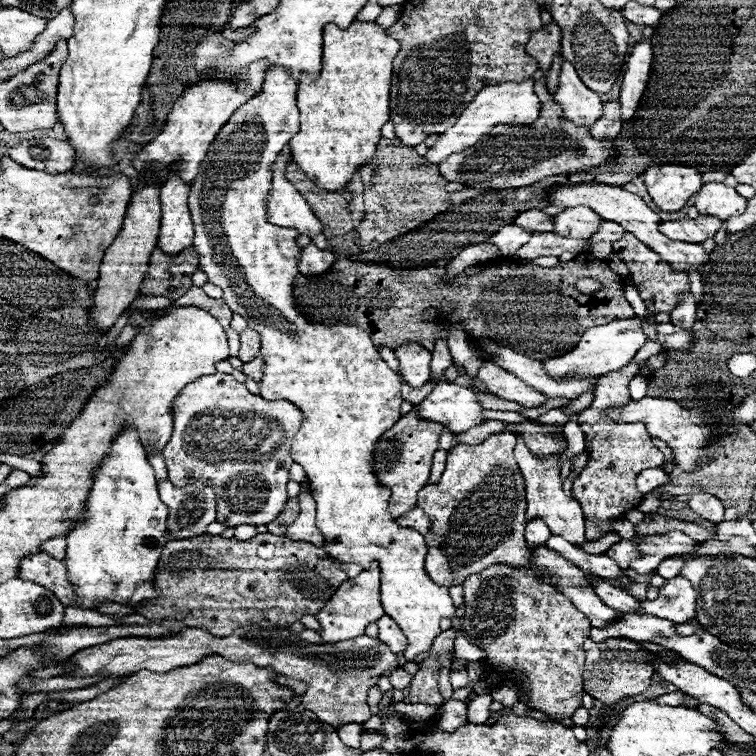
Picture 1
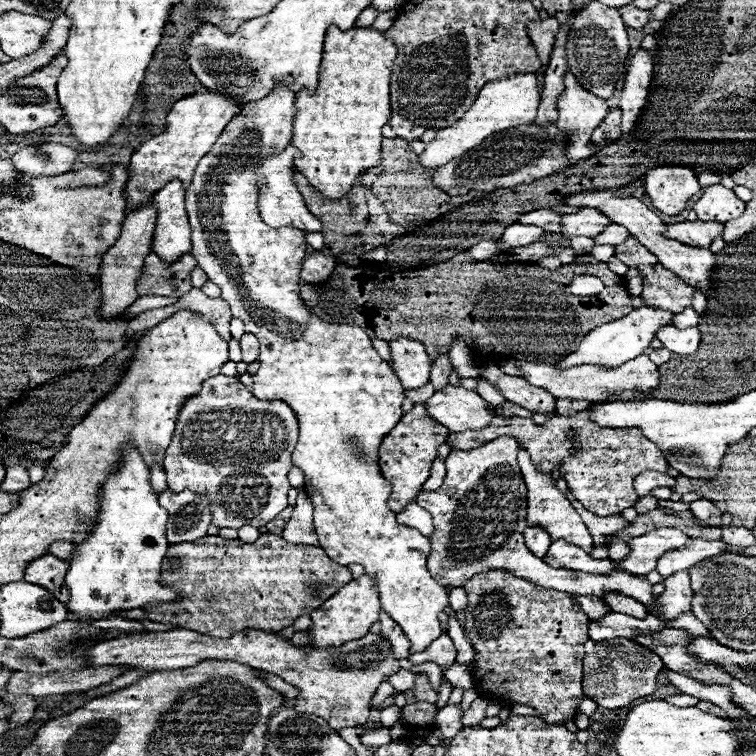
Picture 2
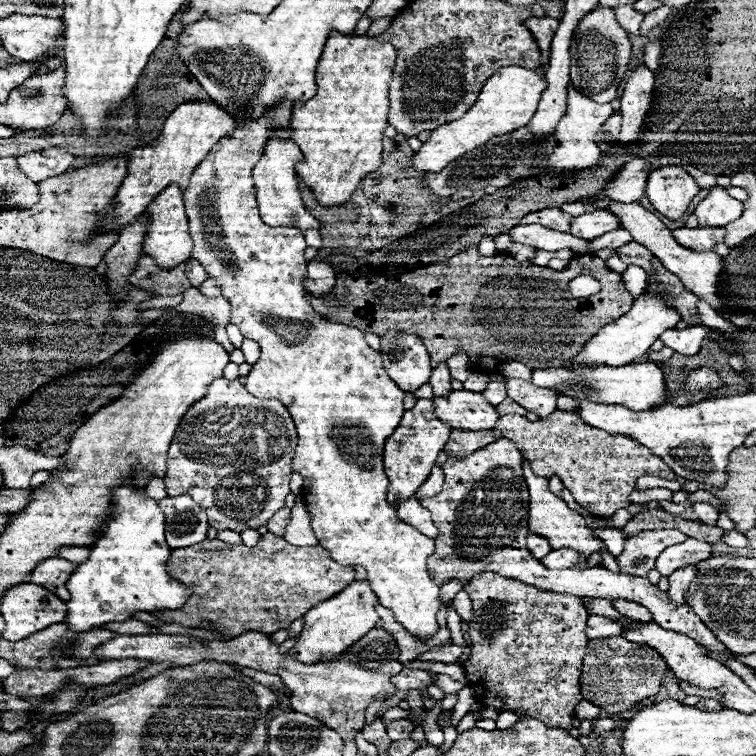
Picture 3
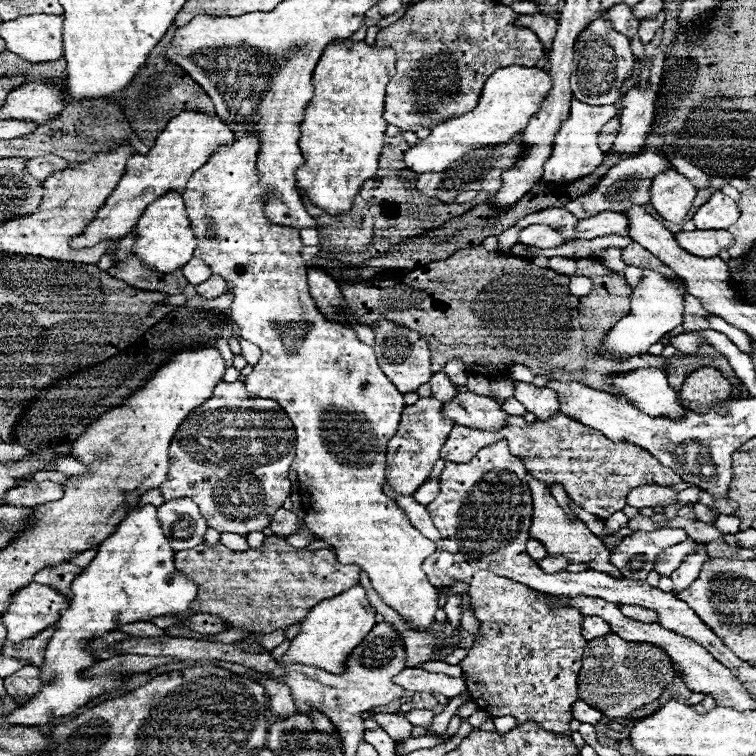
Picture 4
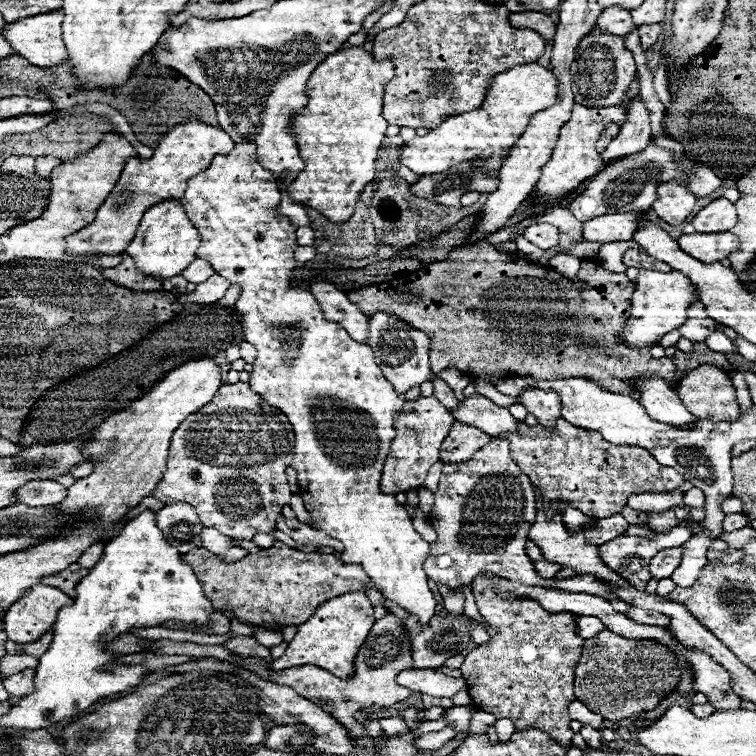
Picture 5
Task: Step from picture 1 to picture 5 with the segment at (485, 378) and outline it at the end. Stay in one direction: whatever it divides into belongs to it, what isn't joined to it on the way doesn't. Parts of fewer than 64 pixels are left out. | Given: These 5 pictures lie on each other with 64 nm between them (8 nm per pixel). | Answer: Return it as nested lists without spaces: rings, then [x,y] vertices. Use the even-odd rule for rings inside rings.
[[[528,388],[520,394],[520,398],[522,398],[522,404],[526,406],[526,410],[536,416],[538,424],[542,424],[550,430],[554,428],[556,420],[560,418],[560,412],[562,412],[562,402],[556,392]]]

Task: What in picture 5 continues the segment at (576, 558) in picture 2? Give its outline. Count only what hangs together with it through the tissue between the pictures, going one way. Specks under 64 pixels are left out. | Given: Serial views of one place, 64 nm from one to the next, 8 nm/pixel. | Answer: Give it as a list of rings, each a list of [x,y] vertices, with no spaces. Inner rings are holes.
[[[546,560],[534,562],[534,568],[536,568],[538,576],[542,576],[542,578],[554,578],[556,572],[558,572],[558,566],[552,564],[552,562],[546,562]]]

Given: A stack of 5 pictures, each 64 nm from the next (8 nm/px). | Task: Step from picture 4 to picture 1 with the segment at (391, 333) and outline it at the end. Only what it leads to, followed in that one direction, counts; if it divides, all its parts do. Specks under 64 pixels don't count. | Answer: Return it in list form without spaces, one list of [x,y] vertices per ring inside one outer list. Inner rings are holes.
[[[402,344],[394,350],[398,358],[398,374],[402,380],[412,386],[420,388],[430,380],[430,358],[432,354],[420,344]]]

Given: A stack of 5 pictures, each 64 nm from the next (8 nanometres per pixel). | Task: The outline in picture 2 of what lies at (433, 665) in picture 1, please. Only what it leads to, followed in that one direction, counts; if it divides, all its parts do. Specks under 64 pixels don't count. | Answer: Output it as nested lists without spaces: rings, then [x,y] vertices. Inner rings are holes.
[[[418,674],[416,676],[416,686],[414,686],[414,696],[416,700],[424,700],[424,702],[436,702],[438,694],[432,690],[430,682],[428,682],[428,676],[426,674]]]

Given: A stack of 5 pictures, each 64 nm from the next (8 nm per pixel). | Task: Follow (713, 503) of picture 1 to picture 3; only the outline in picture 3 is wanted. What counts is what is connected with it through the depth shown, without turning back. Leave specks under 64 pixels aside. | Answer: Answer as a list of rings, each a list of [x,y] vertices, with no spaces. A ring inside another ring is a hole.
[[[700,502],[693,503],[692,509],[700,521],[710,525],[716,524],[716,520],[718,520],[718,514],[720,514],[720,512],[718,512],[718,510],[714,510],[710,504],[704,504]]]

